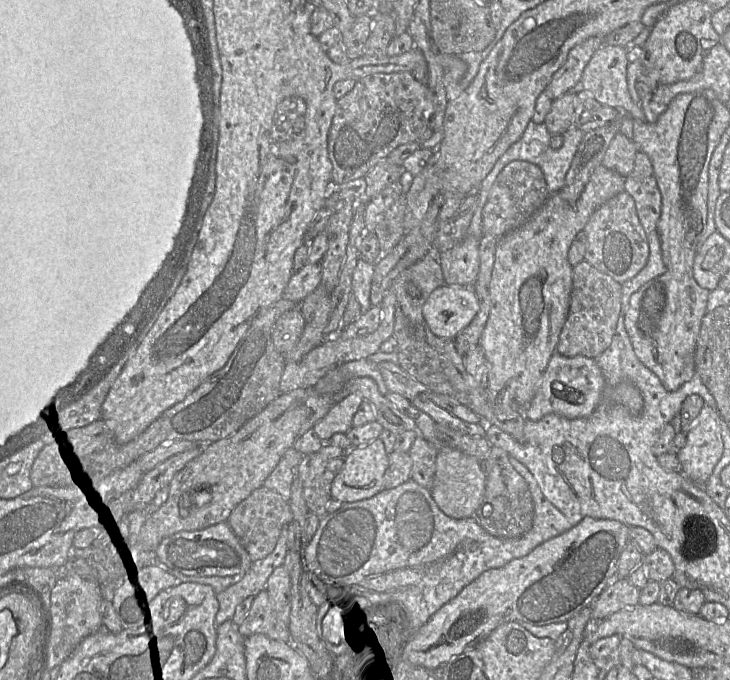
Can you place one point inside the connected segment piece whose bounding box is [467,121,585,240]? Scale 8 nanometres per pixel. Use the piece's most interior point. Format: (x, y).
(534, 147)

